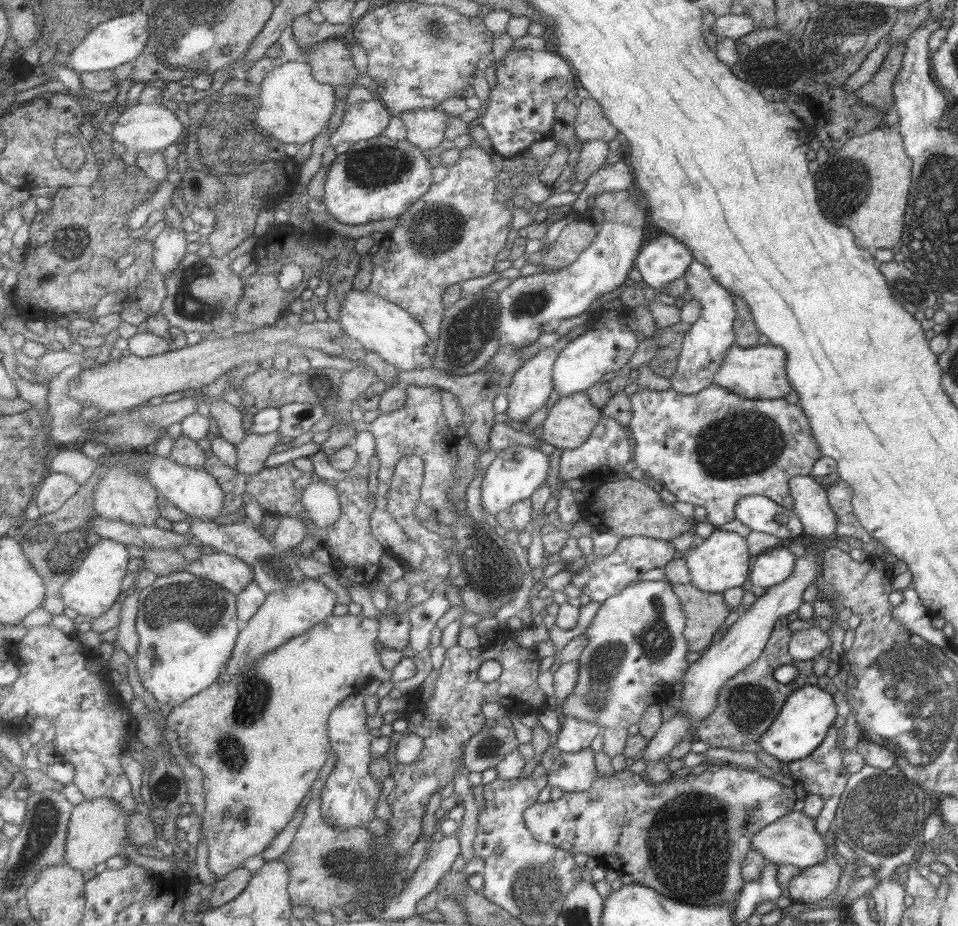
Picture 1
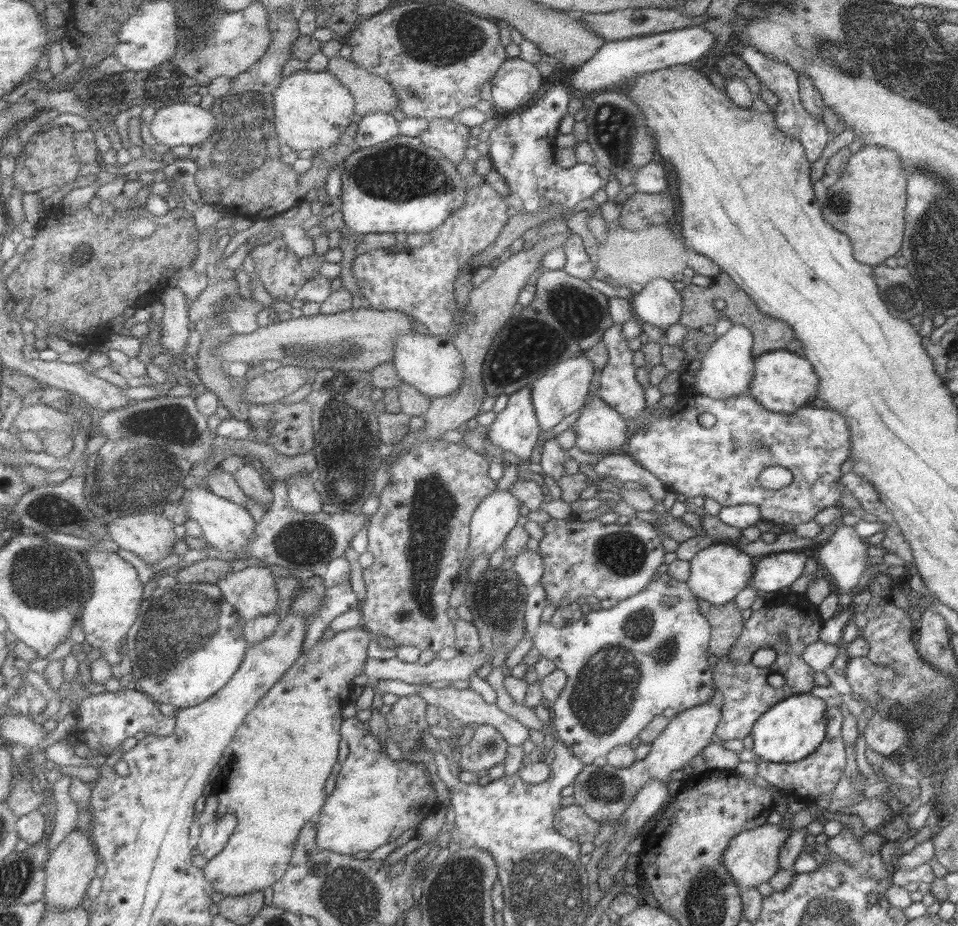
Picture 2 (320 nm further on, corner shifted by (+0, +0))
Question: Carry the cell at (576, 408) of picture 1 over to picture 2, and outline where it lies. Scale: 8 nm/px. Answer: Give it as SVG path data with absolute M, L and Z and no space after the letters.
M594 395L573 423L575 446L584 453L605 456L624 452L630 437L627 421L609 408L600 396Z

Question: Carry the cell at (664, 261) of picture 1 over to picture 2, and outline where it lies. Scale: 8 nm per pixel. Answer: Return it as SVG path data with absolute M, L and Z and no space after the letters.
M654 278L629 298L633 316L639 323L665 329L677 323L682 296L665 278Z

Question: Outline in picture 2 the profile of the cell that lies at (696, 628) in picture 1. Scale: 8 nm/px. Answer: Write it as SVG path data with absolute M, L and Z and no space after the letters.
M699 598L696 601L699 612L708 620L711 627L708 653L718 658L727 655L744 623L740 610L733 600L722 605L709 604Z

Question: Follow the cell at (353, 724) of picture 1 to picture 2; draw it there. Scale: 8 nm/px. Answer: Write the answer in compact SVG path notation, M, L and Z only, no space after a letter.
M359 718L346 719L342 725L341 739L347 744L347 756L340 763L335 782L337 790L331 793L327 804L323 807L318 820L318 847L339 854L353 855L358 852L373 852L392 840L397 840L405 830L419 828L425 818L439 812L439 796L437 788L429 776L429 768L423 762L413 763L404 757L400 761L393 760L379 740L375 740L370 722L361 722Z

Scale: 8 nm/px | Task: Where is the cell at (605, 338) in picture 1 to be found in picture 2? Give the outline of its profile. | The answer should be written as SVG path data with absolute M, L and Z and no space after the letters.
M584 355L576 356L558 362L530 384L530 399L533 401L540 431L553 428L558 422L561 422L563 417L573 414L584 404L593 371L594 368Z

